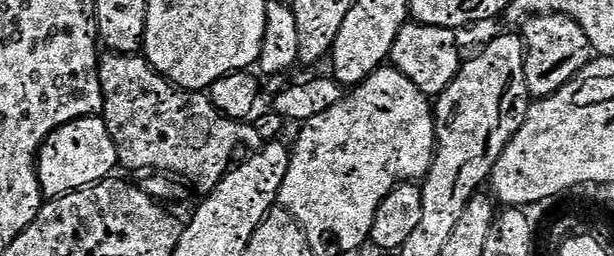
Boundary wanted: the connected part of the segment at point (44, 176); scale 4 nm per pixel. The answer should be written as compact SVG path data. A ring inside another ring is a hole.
M101 116L77 118L64 124L48 136L38 152L38 179L43 195L47 199L59 198L61 194L71 194L74 190L83 190L115 173L114 166L119 165L116 144Z

